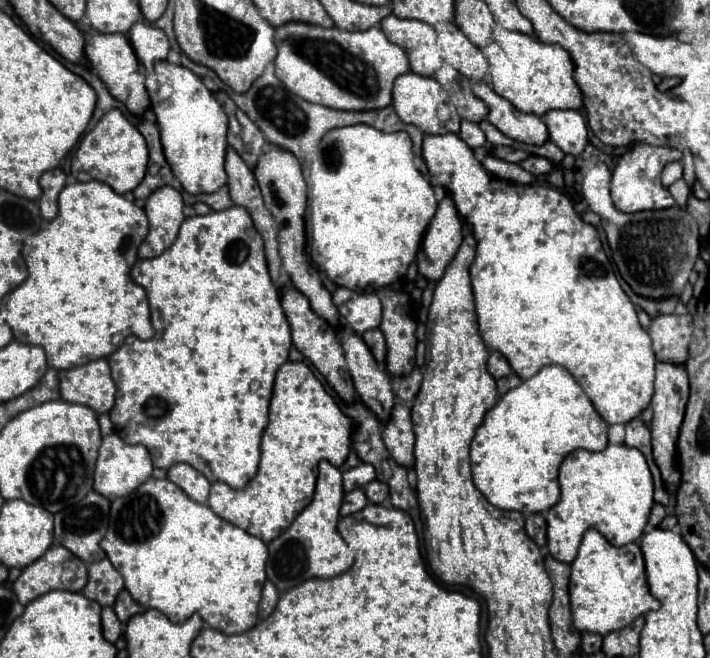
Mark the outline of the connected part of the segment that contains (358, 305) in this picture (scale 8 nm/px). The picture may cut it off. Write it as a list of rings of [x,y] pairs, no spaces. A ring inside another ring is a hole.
[[[337,288],[333,292],[333,304],[337,306],[343,322],[357,334],[381,324],[381,300],[375,292],[359,294],[349,288]]]

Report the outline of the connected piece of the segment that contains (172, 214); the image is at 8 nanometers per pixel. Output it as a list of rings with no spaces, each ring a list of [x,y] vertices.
[[[163,186],[147,198],[145,214],[149,218],[147,244],[151,246],[153,256],[159,256],[175,242],[179,226],[185,220],[183,198],[171,186]]]

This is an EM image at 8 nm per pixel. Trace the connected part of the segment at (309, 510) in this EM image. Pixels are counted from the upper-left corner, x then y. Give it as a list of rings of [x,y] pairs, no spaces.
[[[327,460],[319,462],[319,476],[315,486],[315,496],[309,506],[297,514],[293,524],[269,542],[269,562],[267,562],[267,578],[277,586],[279,592],[295,588],[297,584],[309,578],[333,578],[353,564],[353,552],[347,548],[343,538],[337,532],[339,508],[343,500],[343,484],[339,468],[331,466]]]

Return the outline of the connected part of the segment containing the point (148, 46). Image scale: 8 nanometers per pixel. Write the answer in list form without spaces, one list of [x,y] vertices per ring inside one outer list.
[[[141,20],[129,30],[129,40],[147,72],[153,72],[155,62],[167,60],[167,54],[171,50],[165,32],[153,26],[145,26]]]

